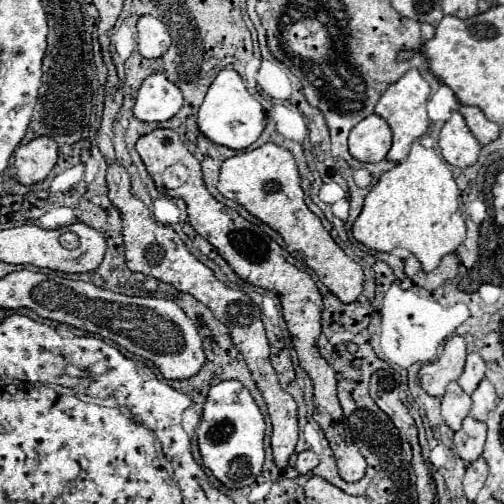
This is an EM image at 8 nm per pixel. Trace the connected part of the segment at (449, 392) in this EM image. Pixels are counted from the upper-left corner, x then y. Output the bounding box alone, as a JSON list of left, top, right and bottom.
[442,381,472,431]

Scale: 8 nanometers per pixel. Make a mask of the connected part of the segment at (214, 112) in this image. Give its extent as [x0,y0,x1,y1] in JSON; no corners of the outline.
[198,71,266,151]

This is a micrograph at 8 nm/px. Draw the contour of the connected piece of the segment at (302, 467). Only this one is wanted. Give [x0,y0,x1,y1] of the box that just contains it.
[296,451,318,473]

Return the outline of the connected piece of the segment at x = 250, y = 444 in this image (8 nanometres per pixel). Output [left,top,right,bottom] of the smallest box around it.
[196,381,264,489]

